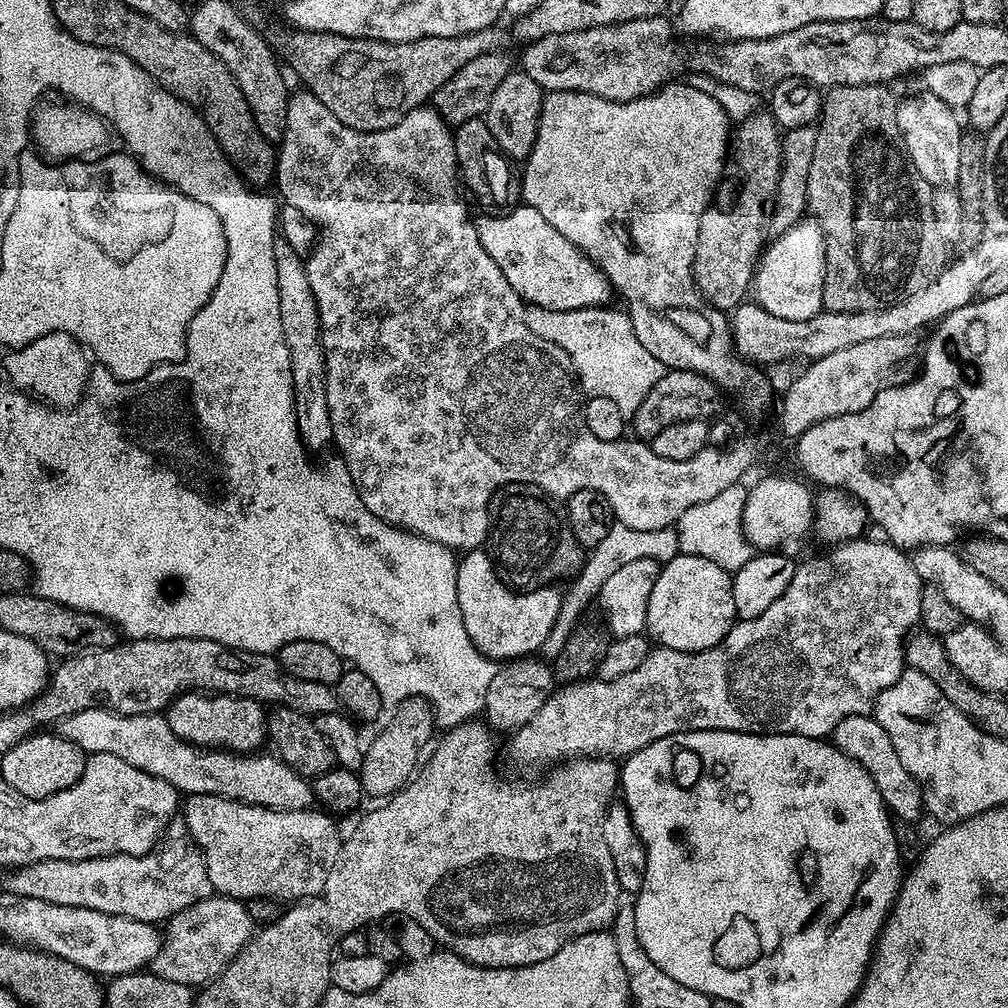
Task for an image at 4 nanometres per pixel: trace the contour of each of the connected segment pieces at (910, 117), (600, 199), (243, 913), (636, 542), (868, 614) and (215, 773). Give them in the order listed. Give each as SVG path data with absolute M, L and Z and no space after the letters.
M926 90L921 96L901 99L896 109L898 130L904 142L904 150L912 160L912 165L933 186L952 186L958 178L959 140L962 135L957 109L946 102L934 98Z
M669 82L663 88L655 91L650 96L643 96L637 100L627 100L621 104L605 102L589 92L549 92L542 102L540 121L538 122L538 134L534 138L534 146L530 150L527 160L523 161L524 176L519 177L520 194L523 203L528 204L562 238L570 238L578 250L582 250L593 260L606 274L608 281L612 283L615 295L624 299L623 307L628 313L630 322L634 326L634 334L638 334L638 340L650 354L665 369L671 370L681 368L702 374L710 378L725 393L740 392L740 400L752 412L760 412L772 400L772 388L768 380L763 376L757 365L747 361L743 356L737 356L735 348L732 347L732 334L730 331L730 320L725 313L718 308L713 308L704 302L704 297L696 291L692 282L692 263L696 257L696 243L698 242L698 230L702 214L713 203L712 191L720 180L720 175L725 175L726 161L730 156L730 123L724 108L708 92L695 88L692 84L676 84Z
M210 894L205 900L199 900L186 910L174 914L166 921L166 931L158 954L153 958L150 970L156 976L166 978L170 982L182 982L189 986L203 986L222 974L226 966L248 945L254 935L254 922L250 918L245 901L236 900L232 896Z
M613 521L610 530L606 532L606 537L598 546L592 548L585 557L580 571L573 577L572 586L561 595L558 617L554 620L546 636L539 653L543 659L553 661L561 653L563 646L568 641L572 633L577 629L577 624L582 614L588 606L595 603L599 597L603 583L607 581L621 566L626 566L629 562L636 562L639 558L650 557L656 563L663 564L674 559L680 554L679 538L675 527L664 527L662 530L634 530L630 526L620 521Z
M865 538L846 540L837 543L829 552L821 556L812 556L809 560L800 560L794 570L794 578L790 578L790 586L782 590L781 596L774 603L762 610L758 618L737 620L732 629L722 638L720 644L701 652L683 652L669 648L653 647L647 658L630 674L622 674L622 678L602 680L589 678L576 680L573 684L560 684L542 702L538 714L526 722L526 726L511 733L512 760L516 764L552 764L559 765L573 758L598 756L601 758L627 758L632 753L658 742L658 738L666 738L679 732L758 732L766 736L809 736L815 740L831 737L833 730L847 716L862 716L873 711L878 694L898 680L906 670L904 662L904 641L906 637L920 624L920 589L919 583L912 584L914 573L911 559L895 544L889 542L872 542Z
M105 708L78 710L78 714L70 714L58 721L58 732L59 735L65 736L67 740L78 745L85 754L94 752L114 754L118 758L122 758L122 762L130 762L130 766L138 766L138 770L162 777L166 782L170 782L170 786L174 786L177 793L180 794L193 796L210 794L211 796L221 796L227 800L237 800L243 804L277 808L283 812L312 808L314 804L313 785L275 755L272 755L273 757L260 756L261 754L245 754L223 748L206 748L189 744L187 740L178 738L178 734L174 734L174 730L170 730L167 719L160 714L123 716Z

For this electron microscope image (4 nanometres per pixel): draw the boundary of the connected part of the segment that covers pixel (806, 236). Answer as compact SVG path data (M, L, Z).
M811 216L801 217L799 221L792 224L791 227L787 228L784 232L779 233L774 239L776 239L772 244L771 242L765 247L765 250L761 253L761 256L757 263L757 268L754 272L754 279L752 283L752 288L754 291L754 296L756 292L756 302L768 313L774 314L775 317L785 318L787 321L808 321L810 318L817 315L817 313L823 311L823 302L822 302L822 286L825 284L825 240L824 240L824 231L821 229L821 226L815 219Z

